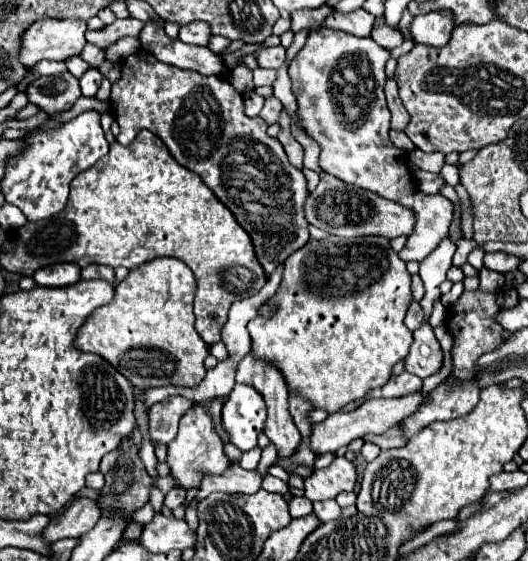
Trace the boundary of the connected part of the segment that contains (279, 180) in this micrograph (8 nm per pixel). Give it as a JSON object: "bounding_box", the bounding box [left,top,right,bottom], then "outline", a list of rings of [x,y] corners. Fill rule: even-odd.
{"bounding_box":[109,50,309,274],"outline":[[[139,50],[139,52],[135,52],[135,54],[131,54],[129,58],[125,58],[125,60],[119,64],[119,68],[121,68],[121,78],[113,84],[113,88],[111,88],[111,98],[109,98],[109,100],[111,100],[113,114],[115,114],[115,120],[117,120],[119,128],[121,128],[121,132],[119,132],[119,136],[117,136],[117,142],[119,142],[119,144],[123,144],[123,146],[131,144],[133,138],[139,134],[141,128],[147,128],[147,130],[151,130],[153,134],[157,134],[157,136],[165,142],[165,146],[169,148],[171,156],[175,156],[175,160],[177,160],[179,164],[183,164],[185,168],[189,168],[189,170],[193,170],[195,174],[199,174],[199,176],[203,178],[203,182],[213,190],[213,194],[215,194],[219,200],[223,200],[223,204],[235,214],[235,218],[239,220],[239,224],[249,232],[249,236],[251,236],[251,240],[253,240],[253,244],[255,244],[257,258],[259,258],[259,262],[261,262],[261,266],[265,268],[267,274],[271,274],[271,272],[275,270],[275,266],[277,266],[279,262],[285,262],[295,250],[299,250],[301,246],[307,244],[307,240],[309,240],[309,230],[307,230],[307,226],[309,226],[309,224],[307,224],[307,218],[303,218],[303,204],[305,204],[309,192],[307,192],[305,176],[303,176],[303,172],[301,172],[299,168],[295,168],[295,166],[287,160],[287,154],[285,154],[285,150],[283,150],[283,144],[281,144],[277,138],[271,138],[271,136],[267,134],[269,124],[265,124],[265,120],[261,120],[261,116],[251,118],[251,116],[245,114],[245,100],[243,100],[243,94],[237,92],[237,90],[233,88],[233,84],[231,84],[227,78],[219,80],[219,76],[199,76],[199,72],[187,72],[187,70],[181,70],[181,68],[175,68],[175,66],[169,66],[169,64],[163,64],[163,62],[155,60],[155,56],[151,56],[149,52],[143,52],[143,50]]]}

